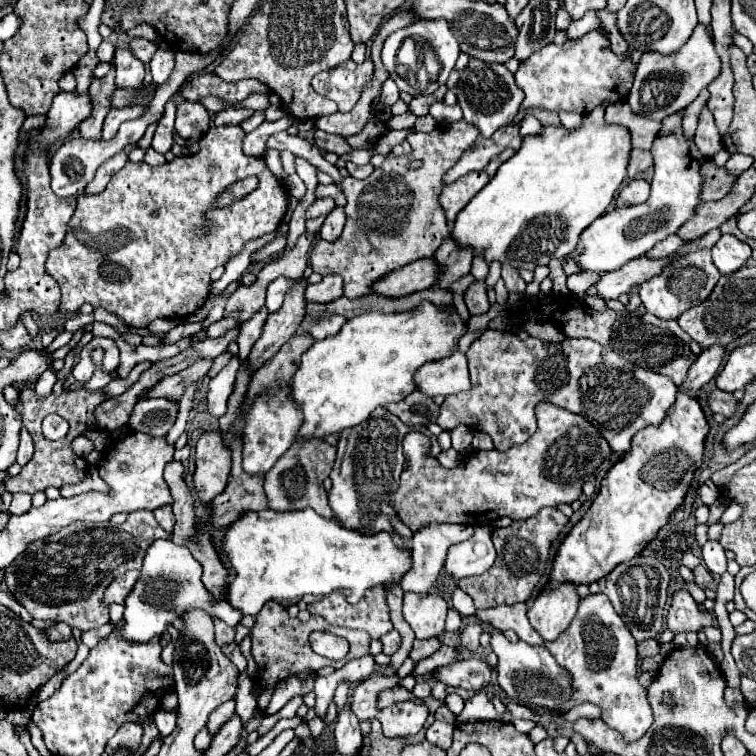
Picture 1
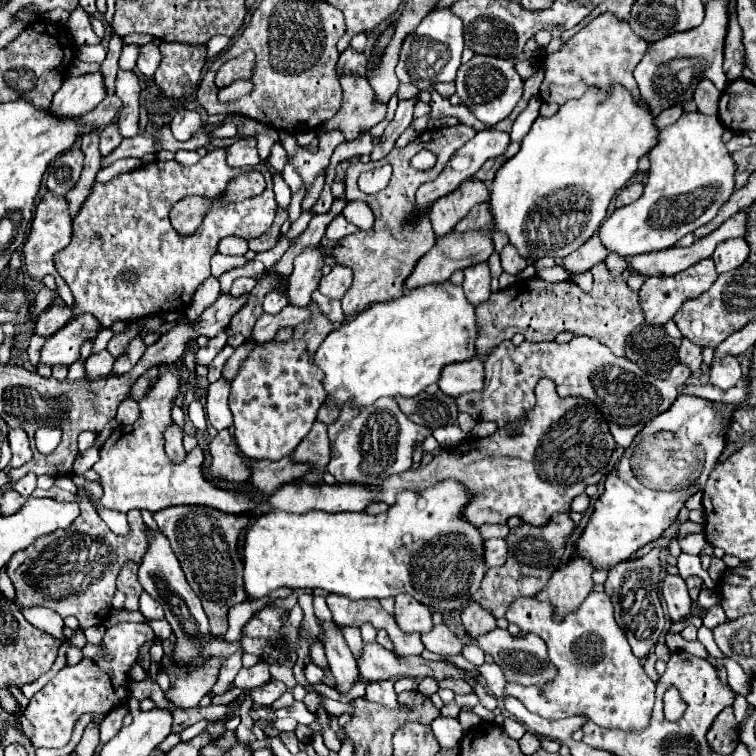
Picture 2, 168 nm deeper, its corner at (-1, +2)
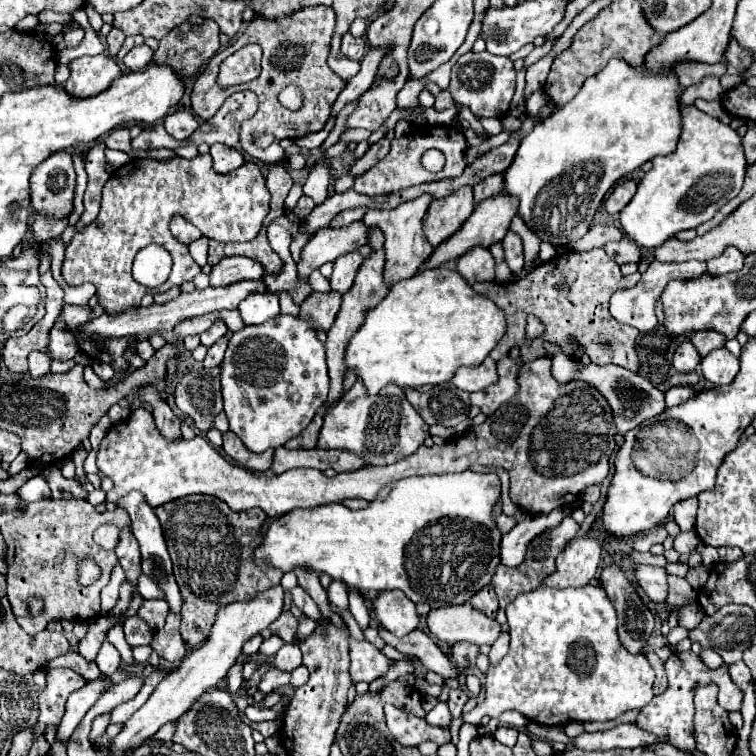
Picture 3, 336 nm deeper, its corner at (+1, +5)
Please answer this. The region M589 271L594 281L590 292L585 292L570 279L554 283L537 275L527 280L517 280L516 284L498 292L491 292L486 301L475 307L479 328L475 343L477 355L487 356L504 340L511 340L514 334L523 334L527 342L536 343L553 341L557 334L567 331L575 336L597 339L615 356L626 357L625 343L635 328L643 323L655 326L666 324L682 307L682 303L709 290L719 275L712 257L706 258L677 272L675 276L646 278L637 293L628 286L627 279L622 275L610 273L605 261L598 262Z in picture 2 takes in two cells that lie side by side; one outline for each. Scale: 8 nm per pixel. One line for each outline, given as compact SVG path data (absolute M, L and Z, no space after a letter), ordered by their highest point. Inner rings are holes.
M706 258L699 260L697 264L693 264L690 268L686 268L682 272L677 272L675 276L651 276L646 278L639 292L639 303L643 313L645 323L648 325L662 326L666 324L679 308L682 303L692 298L701 296L702 293L710 289L714 281L718 278L718 271L714 264L714 260Z
M605 261L595 264L590 270L594 286L585 292L570 279L547 282L534 276L527 280L517 280L516 284L491 292L482 304L475 307L477 326L477 355L487 356L504 340L511 340L514 334L523 334L527 342L553 341L557 334L567 331L575 336L582 335L597 339L607 346L612 354L626 357L625 343L633 330L645 323L639 303L639 293L628 286L622 275L610 273Z

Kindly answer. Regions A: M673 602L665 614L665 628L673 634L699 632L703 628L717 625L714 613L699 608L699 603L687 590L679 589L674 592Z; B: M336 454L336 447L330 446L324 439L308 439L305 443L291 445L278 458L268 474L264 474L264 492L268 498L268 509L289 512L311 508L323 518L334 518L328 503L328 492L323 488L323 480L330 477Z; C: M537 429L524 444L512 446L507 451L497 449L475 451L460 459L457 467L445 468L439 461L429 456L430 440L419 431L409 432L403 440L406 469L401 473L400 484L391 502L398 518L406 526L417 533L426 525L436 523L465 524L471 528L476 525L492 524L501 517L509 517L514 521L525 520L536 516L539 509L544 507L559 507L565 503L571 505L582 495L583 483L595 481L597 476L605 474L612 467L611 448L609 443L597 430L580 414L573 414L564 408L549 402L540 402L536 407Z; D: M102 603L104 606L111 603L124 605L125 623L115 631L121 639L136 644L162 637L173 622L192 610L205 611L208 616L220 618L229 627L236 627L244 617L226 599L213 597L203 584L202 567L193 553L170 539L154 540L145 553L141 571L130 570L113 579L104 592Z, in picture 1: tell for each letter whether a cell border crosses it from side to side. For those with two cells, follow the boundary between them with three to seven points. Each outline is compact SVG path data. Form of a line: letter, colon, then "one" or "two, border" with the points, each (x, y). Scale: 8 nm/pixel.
A: one
B: one
C: one
D: two, border (140, 571), (132, 588), (124, 598), (124, 604)

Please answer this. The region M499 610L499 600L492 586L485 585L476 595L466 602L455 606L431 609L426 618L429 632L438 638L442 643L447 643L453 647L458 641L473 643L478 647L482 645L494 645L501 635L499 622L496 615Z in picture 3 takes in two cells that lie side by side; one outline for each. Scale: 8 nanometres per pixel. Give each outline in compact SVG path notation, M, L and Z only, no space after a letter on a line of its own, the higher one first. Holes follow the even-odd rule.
M485 585L476 595L470 598L471 606L484 613L485 617L495 619L499 610L499 600L492 586Z
M469 602L431 609L425 621L429 632L451 647L458 641L473 643L478 647L490 646L501 635L501 626L496 618L485 617Z

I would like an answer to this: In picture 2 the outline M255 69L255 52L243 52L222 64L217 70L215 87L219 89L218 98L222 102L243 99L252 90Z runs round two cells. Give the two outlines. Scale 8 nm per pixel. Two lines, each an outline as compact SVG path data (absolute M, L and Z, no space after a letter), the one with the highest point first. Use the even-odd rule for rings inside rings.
M243 52L222 64L217 70L215 87L226 88L236 81L251 81L255 69L255 52Z
M236 81L226 88L219 89L218 98L222 102L232 102L234 100L243 99L245 95L252 90L252 81Z

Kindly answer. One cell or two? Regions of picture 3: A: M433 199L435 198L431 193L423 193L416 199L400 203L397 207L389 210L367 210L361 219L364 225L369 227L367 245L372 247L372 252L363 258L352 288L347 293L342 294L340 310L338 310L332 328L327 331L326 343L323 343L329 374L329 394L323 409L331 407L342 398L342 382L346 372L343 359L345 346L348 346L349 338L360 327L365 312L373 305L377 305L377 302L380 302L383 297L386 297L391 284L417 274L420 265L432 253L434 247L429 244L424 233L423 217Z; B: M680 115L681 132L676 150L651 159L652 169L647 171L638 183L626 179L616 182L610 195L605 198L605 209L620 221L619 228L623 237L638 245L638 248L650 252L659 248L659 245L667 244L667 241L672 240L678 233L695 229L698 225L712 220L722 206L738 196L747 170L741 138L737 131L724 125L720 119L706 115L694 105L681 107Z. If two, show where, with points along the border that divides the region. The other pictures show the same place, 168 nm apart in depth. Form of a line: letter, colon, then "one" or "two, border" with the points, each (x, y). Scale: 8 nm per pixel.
A: two, border (369, 228), (375, 224), (383, 234), (384, 280), (390, 284)
B: two, border (637, 183), (635, 193), (614, 217)

